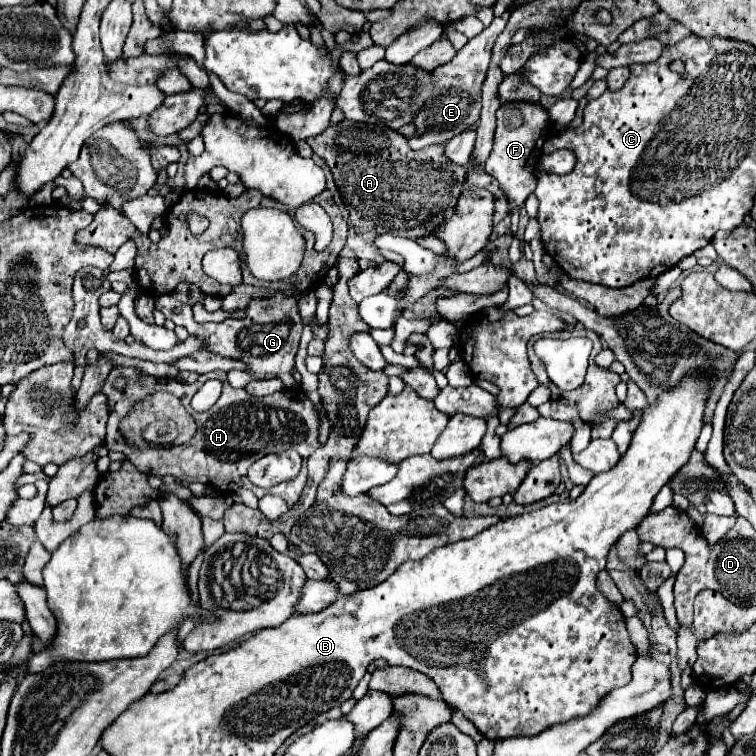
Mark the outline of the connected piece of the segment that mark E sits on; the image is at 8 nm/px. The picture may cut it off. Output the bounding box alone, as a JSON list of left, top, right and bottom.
[409,7,513,149]

